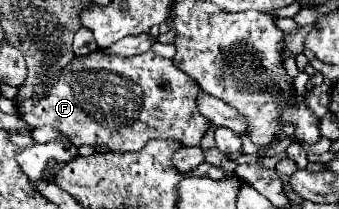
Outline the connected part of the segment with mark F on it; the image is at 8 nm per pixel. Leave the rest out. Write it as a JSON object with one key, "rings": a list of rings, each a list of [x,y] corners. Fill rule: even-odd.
{"rings":[[[93,51],[83,57],[75,57],[59,77],[59,81],[49,89],[43,99],[29,99],[19,105],[19,115],[29,125],[51,125],[53,129],[69,135],[75,145],[105,145],[111,151],[137,151],[145,147],[151,139],[177,139],[183,145],[199,145],[201,137],[209,129],[209,121],[197,111],[195,97],[199,93],[197,83],[181,73],[171,59],[163,59],[153,51],[135,57],[111,57],[103,51]]]}

